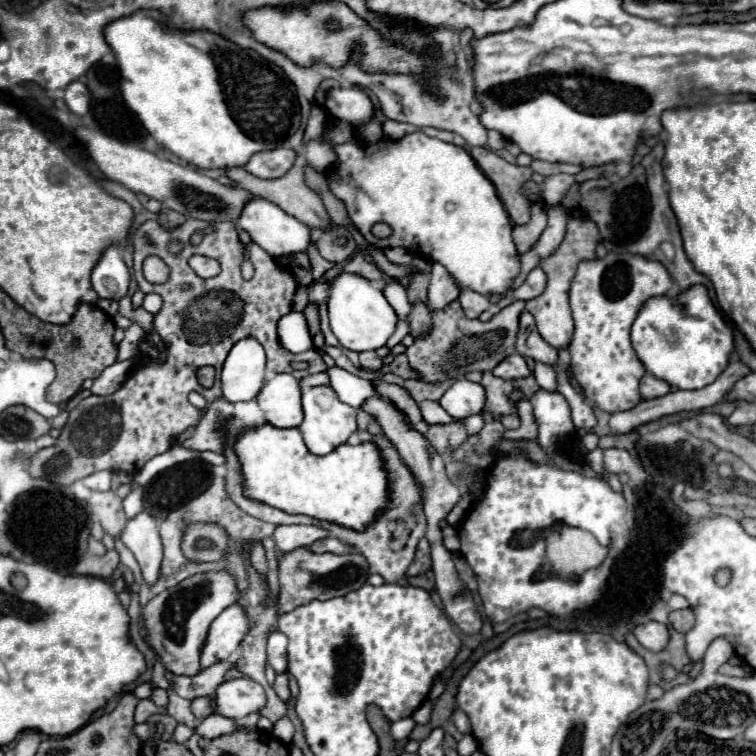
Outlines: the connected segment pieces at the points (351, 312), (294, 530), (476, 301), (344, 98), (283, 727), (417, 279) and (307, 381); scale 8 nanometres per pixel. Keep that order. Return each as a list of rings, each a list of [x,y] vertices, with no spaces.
[[[342,272],[330,284],[330,298],[328,298],[328,318],[334,336],[338,338],[342,348],[364,352],[364,350],[378,350],[386,344],[396,328],[396,314],[388,300],[384,298],[382,290],[374,288],[366,278],[358,274]]]
[[[278,526],[274,532],[274,540],[278,550],[284,554],[288,550],[294,550],[296,546],[312,546],[316,540],[326,538],[328,532],[318,526]]]
[[[464,288],[460,292],[460,298],[458,300],[460,300],[460,304],[462,304],[462,308],[464,308],[464,312],[466,312],[468,318],[478,318],[484,310],[490,308],[488,298],[486,296],[480,296],[478,292],[474,292],[470,288]]]
[[[334,86],[326,94],[326,104],[324,108],[338,120],[360,124],[368,120],[374,112],[374,106],[370,98],[356,86],[352,88],[340,88]]]
[[[283,717],[273,728],[273,735],[284,744],[289,745],[292,742],[292,738],[295,732],[294,725],[288,717]]]
[[[416,272],[410,278],[408,284],[408,300],[410,304],[426,304],[428,306],[428,284],[430,284],[430,276],[424,272]]]
[[[320,372],[320,374],[308,374],[300,380],[300,386],[302,388],[310,388],[310,386],[322,386],[322,384],[330,384],[328,382],[328,374]]]

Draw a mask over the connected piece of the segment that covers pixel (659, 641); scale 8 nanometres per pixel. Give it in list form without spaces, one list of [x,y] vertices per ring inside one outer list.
[[[658,622],[638,624],[638,626],[632,628],[632,634],[636,636],[636,640],[644,648],[648,648],[652,652],[662,650],[668,644],[668,628],[664,624],[658,624]]]

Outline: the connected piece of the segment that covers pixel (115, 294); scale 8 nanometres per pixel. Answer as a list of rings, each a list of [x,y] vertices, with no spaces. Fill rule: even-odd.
[[[110,244],[98,264],[92,270],[92,286],[100,298],[110,298],[110,300],[120,300],[128,292],[130,284],[130,272],[128,266],[122,260],[120,250],[116,244]]]

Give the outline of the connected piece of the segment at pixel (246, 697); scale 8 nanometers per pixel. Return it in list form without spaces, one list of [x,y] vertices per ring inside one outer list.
[[[250,678],[226,680],[218,686],[214,698],[202,696],[192,700],[192,714],[204,720],[210,714],[220,714],[232,720],[240,720],[252,712],[258,712],[266,702],[264,688]]]

